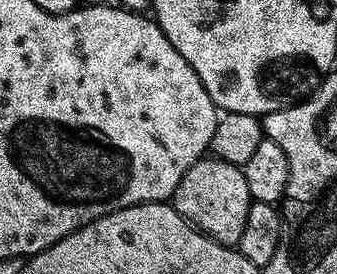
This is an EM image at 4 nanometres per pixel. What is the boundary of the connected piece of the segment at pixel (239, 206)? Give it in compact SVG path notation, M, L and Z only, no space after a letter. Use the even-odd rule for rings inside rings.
M214 157L198 159L187 170L173 196L175 210L192 227L224 245L238 244L252 202L249 185L245 185L242 167L234 167Z

